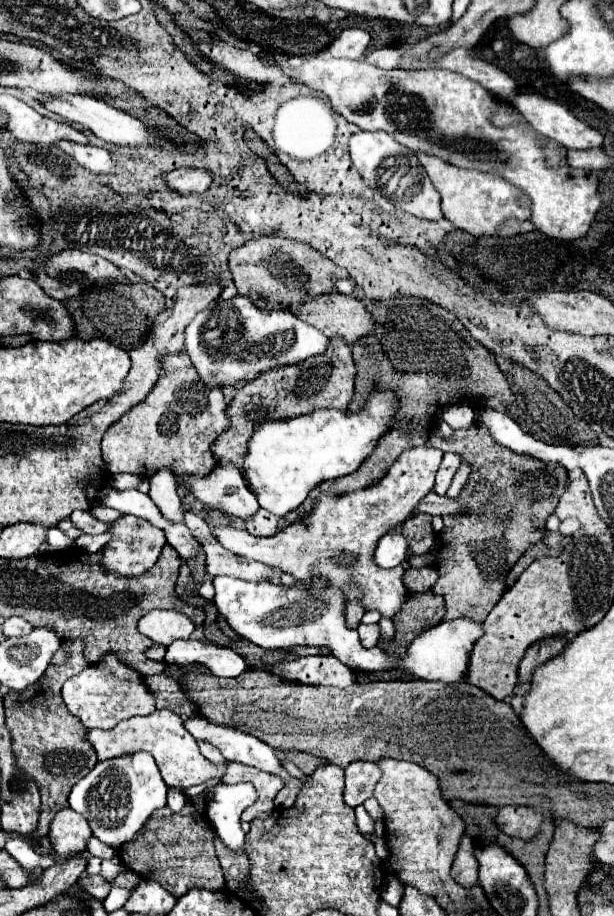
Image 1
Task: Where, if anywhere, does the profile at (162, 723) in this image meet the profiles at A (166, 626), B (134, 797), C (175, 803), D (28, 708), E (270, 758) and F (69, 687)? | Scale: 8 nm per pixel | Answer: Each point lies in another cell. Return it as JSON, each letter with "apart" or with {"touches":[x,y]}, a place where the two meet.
{"A":"apart","B":{"touches":[145,752]},"C":{"touches":[176,788]},"D":{"touches":[90,745]},"E":{"touches":[188,730]},"F":{"touches":[121,720]}}

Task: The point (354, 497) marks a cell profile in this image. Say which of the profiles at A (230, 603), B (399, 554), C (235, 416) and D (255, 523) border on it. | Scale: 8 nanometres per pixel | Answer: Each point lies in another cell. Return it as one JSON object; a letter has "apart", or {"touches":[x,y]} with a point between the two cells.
{"A":{"touches":[327,586]},"B":{"touches":[375,551]},"C":"apart","D":{"touches":[261,536]}}

